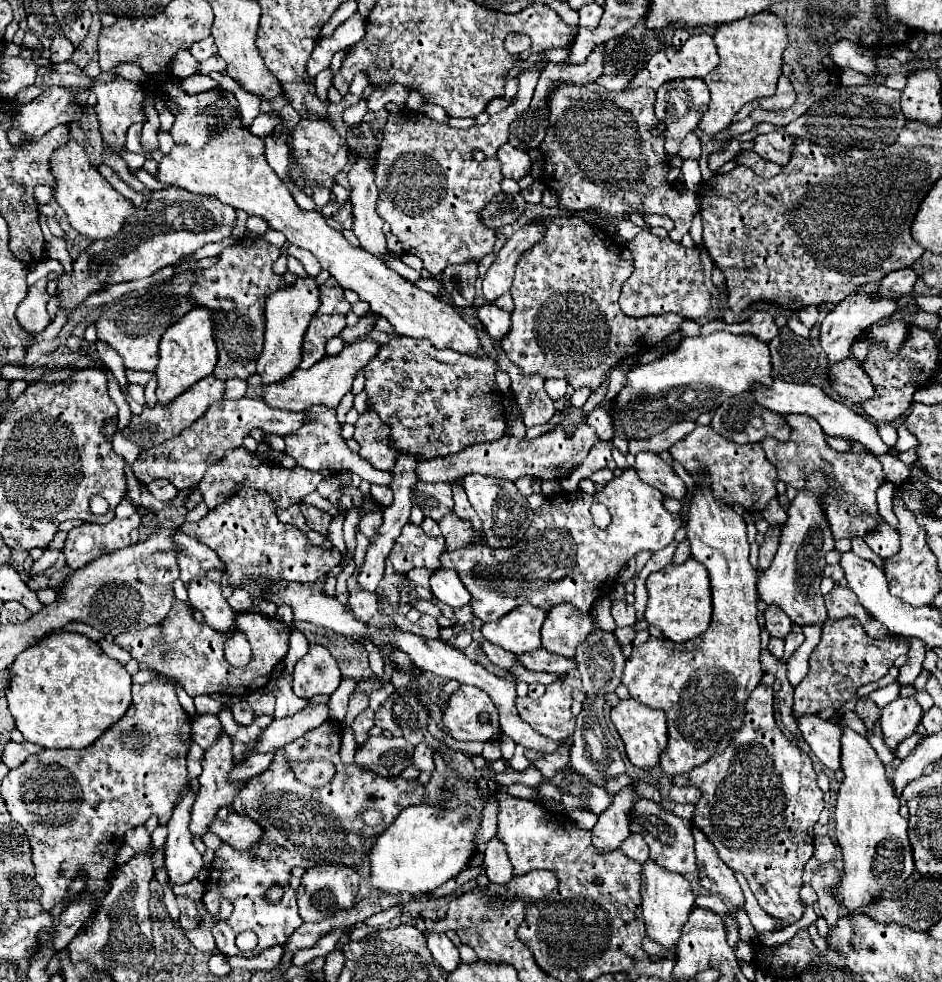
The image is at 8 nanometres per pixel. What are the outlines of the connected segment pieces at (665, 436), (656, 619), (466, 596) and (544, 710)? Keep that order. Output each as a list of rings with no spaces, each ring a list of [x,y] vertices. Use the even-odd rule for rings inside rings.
[[[680,421],[678,425],[672,425],[672,427],[668,427],[664,433],[654,435],[654,437],[650,437],[650,439],[646,439],[646,441],[642,441],[642,439],[640,439],[640,441],[630,441],[630,443],[628,443],[628,451],[630,451],[632,455],[636,455],[640,449],[650,449],[650,451],[654,451],[654,453],[668,451],[676,441],[680,441],[684,435],[688,435],[694,427],[696,427],[694,421]]]
[[[688,559],[682,565],[670,563],[662,571],[652,573],[646,581],[646,587],[650,597],[646,607],[646,621],[648,625],[658,627],[670,641],[686,643],[708,629],[712,615],[710,581],[706,567],[702,567],[698,561]]]
[[[450,569],[434,571],[430,577],[430,589],[442,603],[446,603],[454,609],[468,605],[472,599],[470,591],[462,585],[458,573],[454,573]]]
[[[556,681],[546,687],[546,693],[540,699],[516,697],[516,707],[520,717],[532,725],[534,731],[562,741],[574,735],[576,717],[570,711],[572,705],[572,687],[566,681]]]

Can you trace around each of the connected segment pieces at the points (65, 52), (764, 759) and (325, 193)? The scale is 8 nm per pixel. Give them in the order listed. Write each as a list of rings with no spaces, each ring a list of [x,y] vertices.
[[[54,37],[50,45],[50,61],[52,63],[64,63],[72,57],[74,47],[66,41],[66,37]]]
[[[758,685],[746,701],[744,725],[738,733],[734,733],[726,751],[710,757],[706,763],[690,769],[688,773],[672,777],[672,785],[696,787],[702,791],[702,797],[694,809],[692,825],[702,829],[702,833],[716,847],[718,857],[730,869],[744,873],[760,907],[770,917],[780,919],[778,929],[796,923],[804,913],[798,891],[802,887],[804,865],[814,855],[812,829],[824,809],[824,793],[816,785],[816,773],[810,757],[794,741],[788,741],[774,721],[774,691]]]
[[[314,187],[314,195],[312,195],[314,203],[316,203],[316,211],[322,213],[322,207],[330,201],[330,191],[324,187]]]

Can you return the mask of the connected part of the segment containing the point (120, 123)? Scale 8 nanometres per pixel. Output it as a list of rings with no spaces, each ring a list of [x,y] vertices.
[[[116,77],[112,83],[96,83],[94,93],[98,95],[94,111],[98,115],[98,129],[104,145],[108,151],[122,155],[128,127],[144,119],[144,91],[130,81]]]

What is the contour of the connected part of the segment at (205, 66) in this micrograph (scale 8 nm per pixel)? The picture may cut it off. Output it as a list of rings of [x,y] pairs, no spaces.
[[[210,57],[206,59],[204,63],[200,63],[200,73],[210,73],[210,71],[224,71],[226,69],[226,63],[222,57]]]

